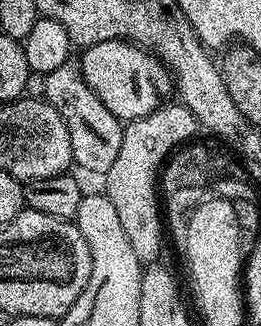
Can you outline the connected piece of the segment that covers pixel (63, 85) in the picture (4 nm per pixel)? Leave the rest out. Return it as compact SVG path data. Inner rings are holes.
M70 62L59 66L59 70L51 70L43 78L43 84L44 99L59 110L67 126L67 134L71 134L73 164L85 172L109 172L119 154L119 142L123 142L123 124L115 114L111 114L111 110L107 110L107 106L103 106L103 102L99 102L95 90L87 86L80 63Z

